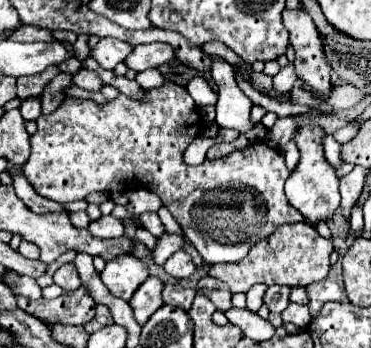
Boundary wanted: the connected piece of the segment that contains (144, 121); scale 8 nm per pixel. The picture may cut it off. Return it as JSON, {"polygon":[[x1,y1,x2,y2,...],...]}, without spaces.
{"polygon":[[165,81,163,87,145,91,147,103,133,101,125,95,119,95,107,105,99,105,89,99,65,99,63,105,37,119,37,133,31,137,31,159,23,165,27,179,35,191,57,203,71,203,83,199,87,193,123,193,133,187,147,187,157,193,163,205,171,211,177,223,183,227,187,241,199,251,205,263,235,263,241,261,251,243,265,239,275,231,275,227,285,223,285,211,289,203,283,193,283,185,291,171,285,165,285,157,269,149,263,143,253,143,241,151,235,151,227,157,205,161,197,167,183,163,183,137,201,135,203,121,197,113,197,107,185,87,179,87,171,81]]}

